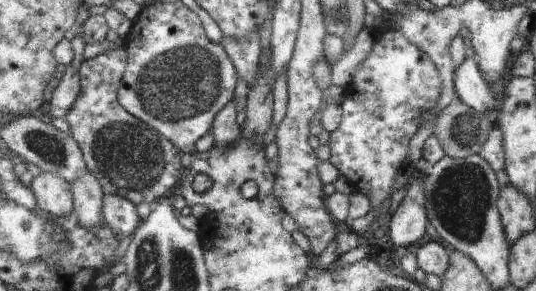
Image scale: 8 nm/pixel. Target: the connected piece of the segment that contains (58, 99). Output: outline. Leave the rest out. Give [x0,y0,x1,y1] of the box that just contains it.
[51,65,82,119]

